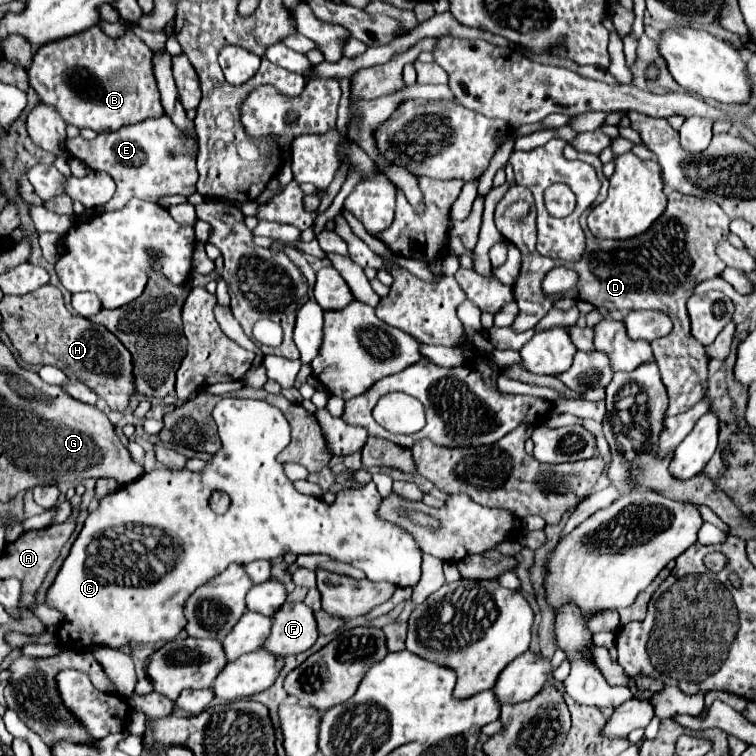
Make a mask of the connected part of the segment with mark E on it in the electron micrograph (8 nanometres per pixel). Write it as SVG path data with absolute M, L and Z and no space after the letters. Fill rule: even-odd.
M167 116L123 126L111 134L97 134L93 140L85 140L83 136L67 138L67 152L91 170L103 170L115 180L117 192L103 206L107 212L123 208L131 198L157 202L161 196L191 196L195 192L197 142L183 138Z

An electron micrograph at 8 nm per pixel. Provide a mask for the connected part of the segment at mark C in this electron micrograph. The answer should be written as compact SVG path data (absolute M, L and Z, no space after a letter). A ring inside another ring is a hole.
M221 398L213 410L213 420L217 424L217 432L219 432L219 438L221 438L221 450L215 452L211 458L207 458L207 464L201 472L191 472L191 470L169 470L169 468L161 468L161 470L151 470L151 472L145 472L145 478L139 478L131 484L125 484L121 486L115 494L107 494L107 498L101 498L99 500L99 506L95 512L91 512L85 520L85 526L83 530L79 532L79 538L75 540L73 548L71 548L71 554L65 558L53 586L49 588L47 592L47 604L51 608L57 608L59 612L65 614L65 620L63 620L63 626L65 630L73 630L73 646L75 648L89 648L89 646L97 646L97 644L107 644L111 648L119 648L119 646L125 646L129 642L139 642L139 644L157 644L157 642L171 642L177 638L177 634L185 628L187 620L183 616L183 604L185 600L191 596L191 592L195 588L199 588L201 584L205 584L207 580L211 580L213 576L217 576L219 572L223 572L229 564L237 562L237 564L249 564L253 560L273 560L277 556L283 556L287 552L293 552L293 554L327 554L327 556L333 556L341 562L347 562L359 570L363 570L367 574L369 580L373 582L379 582L379 580L387 580L387 582L393 582L397 586L415 586L421 578L421 552L419 552L419 546L417 542L407 534L403 532L401 528L389 524L389 522L383 522L377 518L377 506L381 502L381 494L377 492L375 484L369 482L369 484L363 484L359 487L350 487L347 490L341 490L337 494L337 500L335 504L325 504L323 500L315 498L315 496L305 496L301 492L295 490L293 482L285 476L283 472L283 466L275 460L275 456L289 444L289 422L285 420L283 412L263 400L245 400L245 398ZM213 492L225 492L229 498L231 498L231 506L229 510L223 514L223 516L217 516L211 508L209 508L209 498ZM151 528L157 528L161 534L151 534Z

